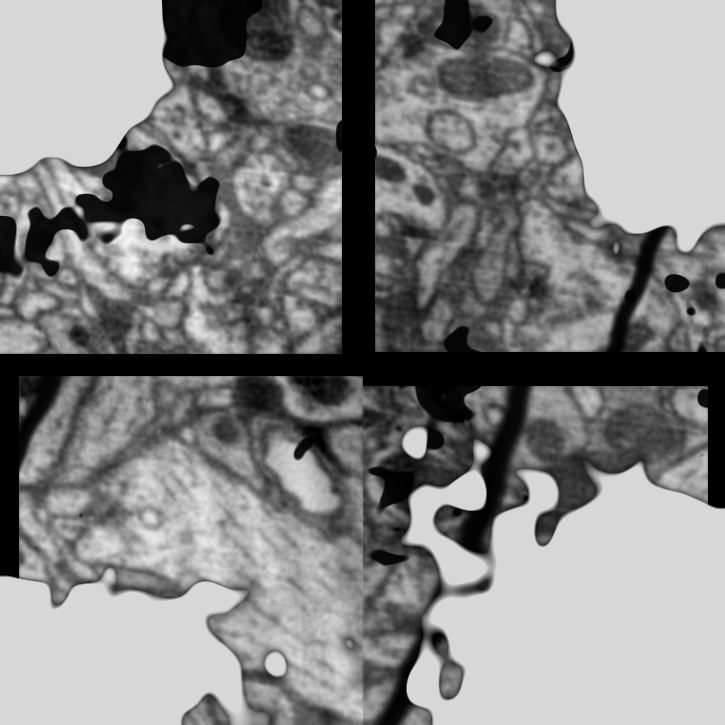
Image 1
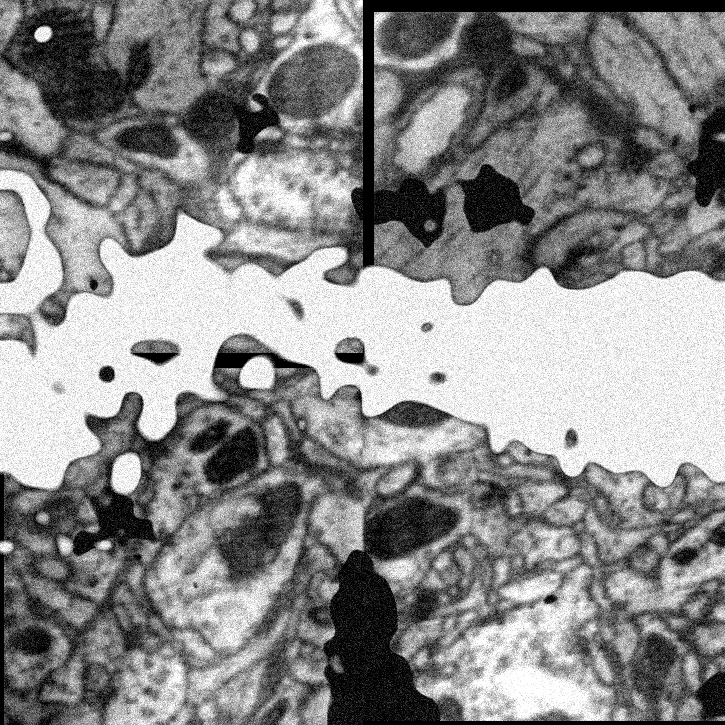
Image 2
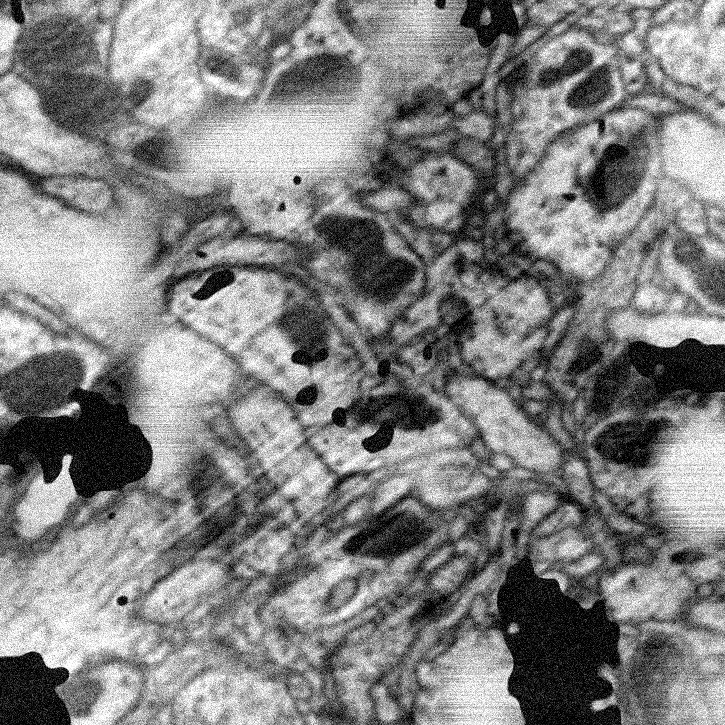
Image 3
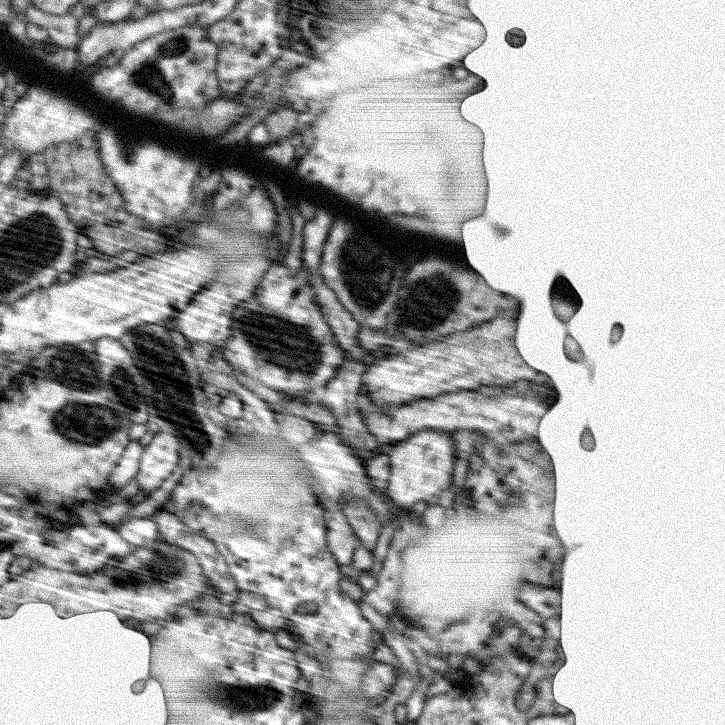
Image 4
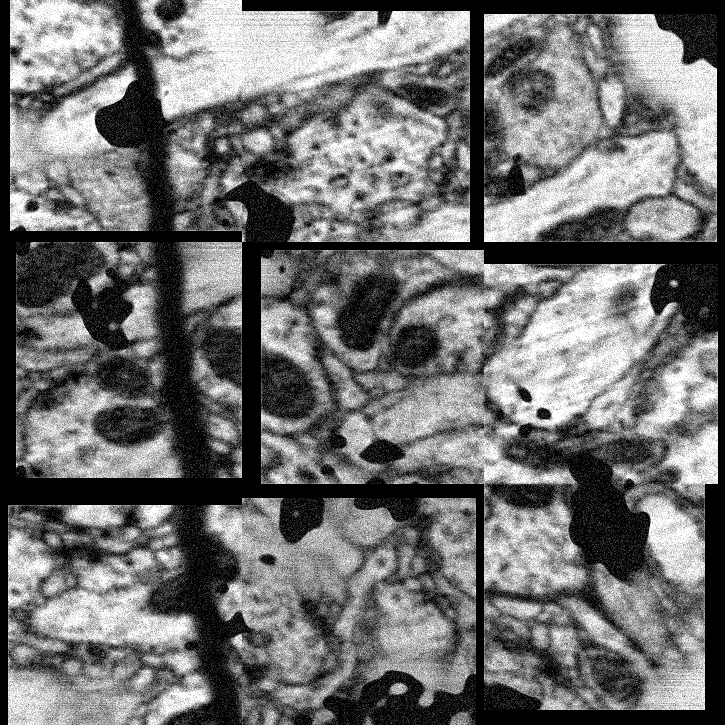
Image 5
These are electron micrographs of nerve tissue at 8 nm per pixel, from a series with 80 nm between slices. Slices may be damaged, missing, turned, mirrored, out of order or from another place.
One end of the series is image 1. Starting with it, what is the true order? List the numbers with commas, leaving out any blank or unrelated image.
1, 2, 3, 4, 5

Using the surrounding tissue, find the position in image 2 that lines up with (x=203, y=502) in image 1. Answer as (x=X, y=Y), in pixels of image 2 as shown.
(x=537, y=143)

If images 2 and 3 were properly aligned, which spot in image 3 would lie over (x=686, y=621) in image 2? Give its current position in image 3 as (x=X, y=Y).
(x=686, y=625)

